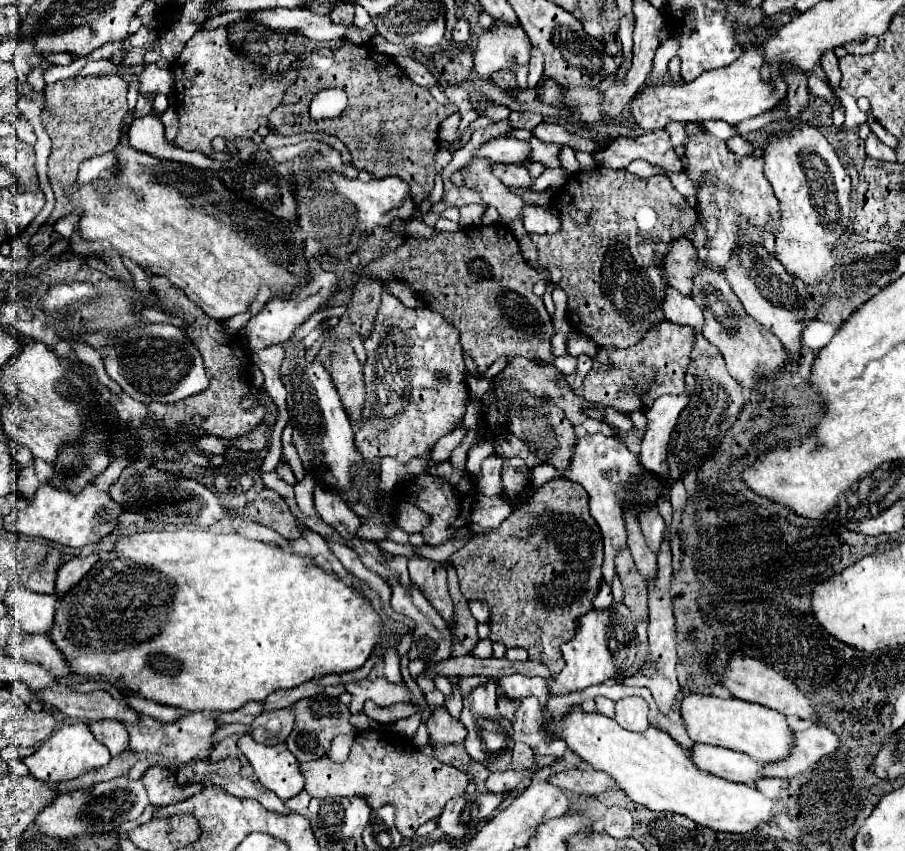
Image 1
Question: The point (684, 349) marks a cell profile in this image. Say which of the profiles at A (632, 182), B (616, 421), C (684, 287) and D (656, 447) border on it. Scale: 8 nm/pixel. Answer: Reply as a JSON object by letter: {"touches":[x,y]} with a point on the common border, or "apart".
{"A":{"touches":[637,342]},"B":{"touches":[614,408]},"C":"apart","D":{"touches":[660,396]}}

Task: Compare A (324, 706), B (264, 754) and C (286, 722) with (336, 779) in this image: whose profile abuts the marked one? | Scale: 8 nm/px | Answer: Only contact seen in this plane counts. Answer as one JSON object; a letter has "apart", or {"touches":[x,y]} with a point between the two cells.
{"A":{"touches":[315,758]},"B":{"touches":[301,775]},"C":"apart"}

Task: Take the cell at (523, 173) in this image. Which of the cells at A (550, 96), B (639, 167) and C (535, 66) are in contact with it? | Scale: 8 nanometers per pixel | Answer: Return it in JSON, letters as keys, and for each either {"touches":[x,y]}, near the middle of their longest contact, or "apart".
{"A":"apart","B":"apart","C":"apart"}

